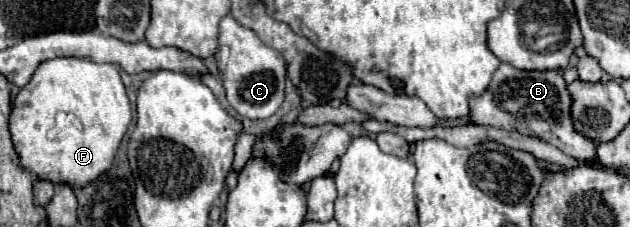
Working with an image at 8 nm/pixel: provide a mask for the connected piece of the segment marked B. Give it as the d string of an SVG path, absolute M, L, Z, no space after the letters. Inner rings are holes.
M500 63L488 89L482 95L470 97L470 121L474 125L502 127L538 137L576 159L592 159L596 153L596 143L582 137L572 127L570 93L560 71L520 71L508 63Z

